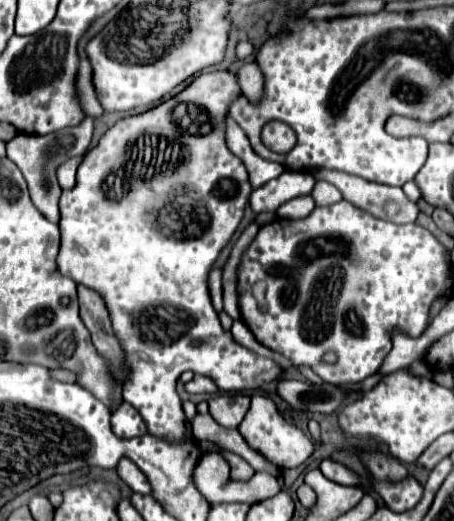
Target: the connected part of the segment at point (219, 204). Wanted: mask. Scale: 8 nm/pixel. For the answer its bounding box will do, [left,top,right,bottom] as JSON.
[58,71,315,445]

